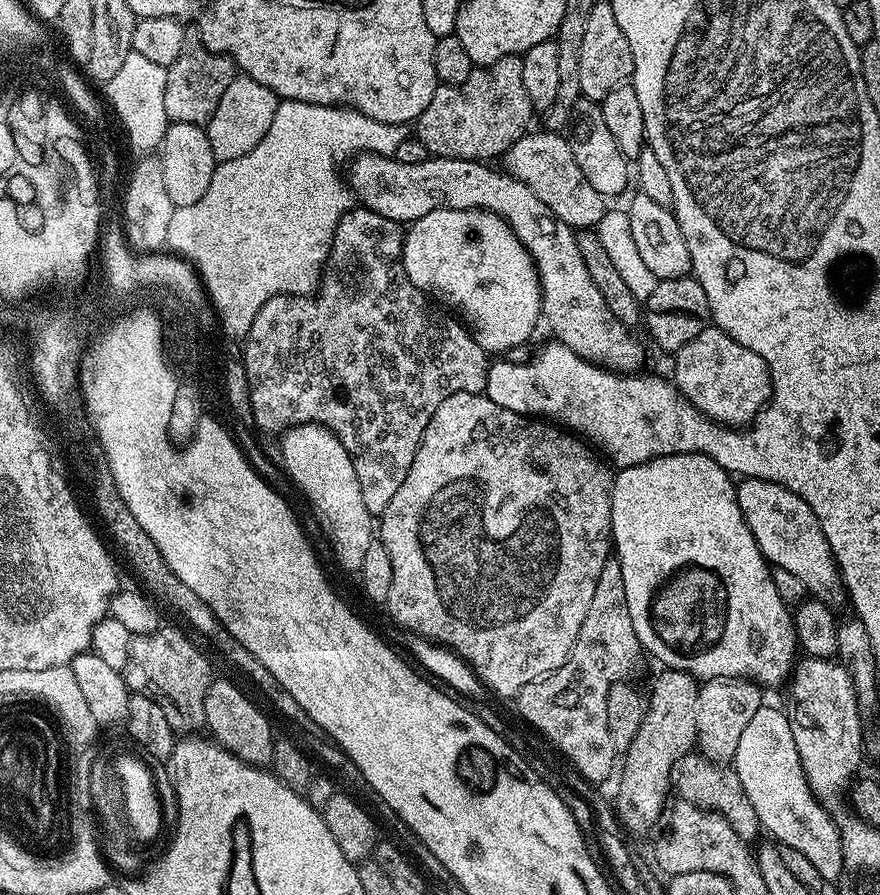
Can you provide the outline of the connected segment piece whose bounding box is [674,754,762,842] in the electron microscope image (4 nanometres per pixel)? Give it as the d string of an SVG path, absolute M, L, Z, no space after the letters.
M689 754L681 758L674 766L674 788L680 791L679 795L688 800L694 806L706 808L713 812L718 812L730 826L734 826L734 834L747 842L754 841L756 835L761 835L762 829L758 822L758 814L754 814L754 805L750 803L750 798L746 798L746 790L742 790L742 782L738 782L738 774L735 767L724 762L708 760L702 754Z

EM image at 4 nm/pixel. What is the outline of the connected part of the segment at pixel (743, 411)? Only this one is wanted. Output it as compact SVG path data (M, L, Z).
M715 326L704 328L698 338L690 338L690 342L674 354L674 360L674 383L680 393L717 424L751 424L772 396L772 379L766 362L762 362L754 350L746 350L746 346L734 342L734 338Z

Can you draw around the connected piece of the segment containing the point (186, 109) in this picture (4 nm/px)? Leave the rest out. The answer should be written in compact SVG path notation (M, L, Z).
M196 38L189 39L185 43L182 54L174 58L174 62L167 71L165 108L169 121L194 123L201 126L207 125L215 114L219 99L238 75L238 69L233 64L231 56L226 56L223 52L211 52Z

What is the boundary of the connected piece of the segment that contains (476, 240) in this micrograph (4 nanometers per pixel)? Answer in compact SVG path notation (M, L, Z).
M443 208L411 221L404 233L402 272L405 277L408 275L407 283L411 287L422 290L433 301L443 302L449 309L459 313L463 323L478 342L478 346L482 346L486 353L505 354L511 347L527 345L536 323L538 325L541 323L540 279L532 255L501 216L485 212L483 208L470 210Z

